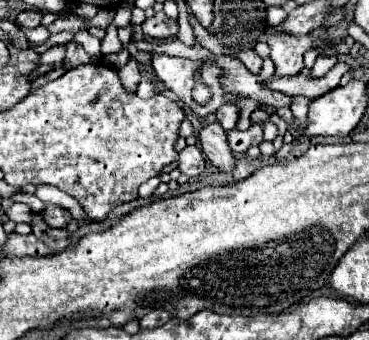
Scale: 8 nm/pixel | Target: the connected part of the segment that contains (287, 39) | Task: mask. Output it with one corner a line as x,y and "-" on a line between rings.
267,28
265,40
271,48
271,60
275,62
275,76
295,76
303,68
303,54
317,48
317,38
311,34
293,36
289,32
277,32
277,28

